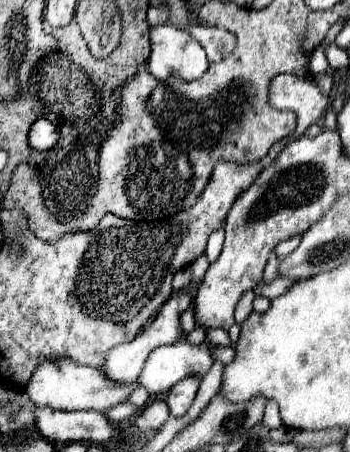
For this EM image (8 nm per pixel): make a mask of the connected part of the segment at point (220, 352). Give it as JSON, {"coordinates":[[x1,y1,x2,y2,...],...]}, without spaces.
{"coordinates":[[213,347,211,355,213,355,213,361,227,365,227,363,231,363,231,359,234,359,235,349,233,347]]}

